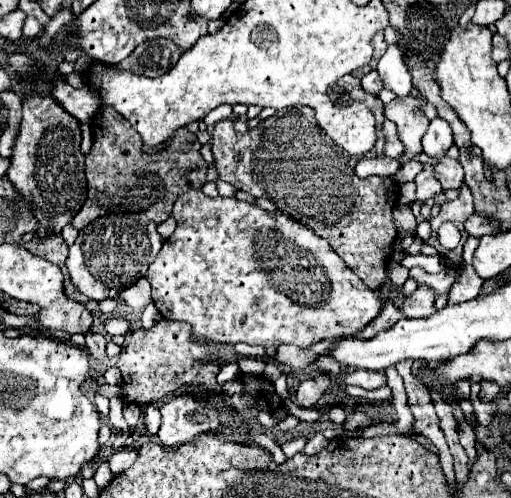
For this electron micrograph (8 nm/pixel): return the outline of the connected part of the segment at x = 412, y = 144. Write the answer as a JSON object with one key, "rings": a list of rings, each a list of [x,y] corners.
{"rings":[[[410,93],[404,99],[394,99],[392,103],[388,103],[384,113],[398,125],[398,137],[404,143],[404,153],[398,157],[400,165],[414,161],[422,153],[420,139],[430,123],[420,111],[420,101]]]}

